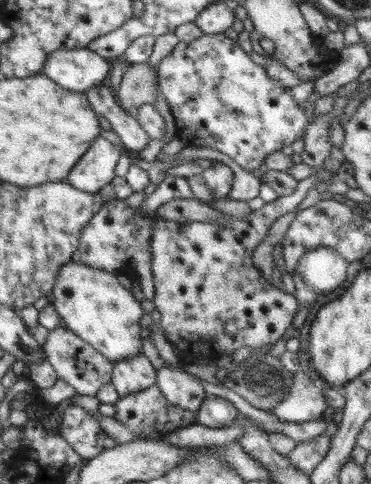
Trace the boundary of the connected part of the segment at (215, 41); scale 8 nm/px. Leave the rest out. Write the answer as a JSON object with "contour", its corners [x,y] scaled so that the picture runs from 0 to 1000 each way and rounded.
{"contour":[[[544,70],[544,76],[515,85],[512,89],[482,87],[469,101],[434,126],[423,145],[423,171],[429,190],[447,202],[458,229],[469,240],[474,283],[501,304],[523,304],[523,308],[582,308],[604,320],[615,320],[620,329],[631,329],[647,345],[655,345],[674,357],[695,357],[695,347],[706,337],[714,337],[720,320],[741,312],[760,310],[763,304],[787,302],[787,298],[809,287],[817,287],[825,264],[833,260],[830,242],[819,227],[798,217],[779,182],[760,182],[752,169],[733,165],[717,153],[714,138],[695,134],[668,110],[663,110],[642,87],[631,87],[606,70]]]}

